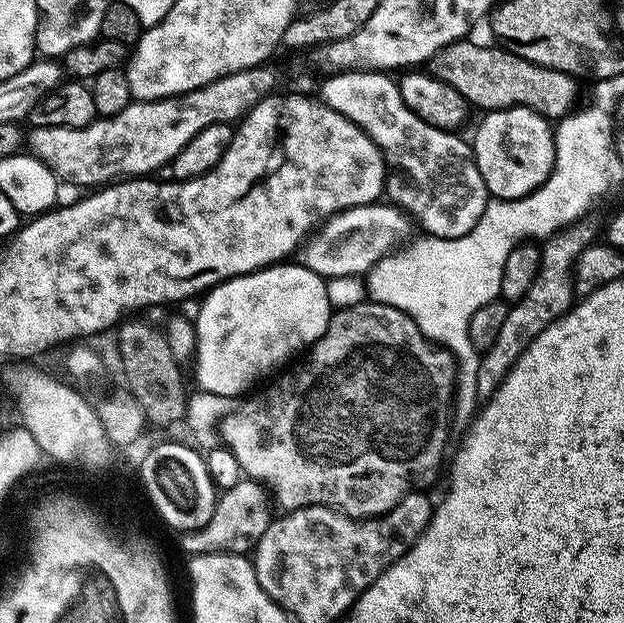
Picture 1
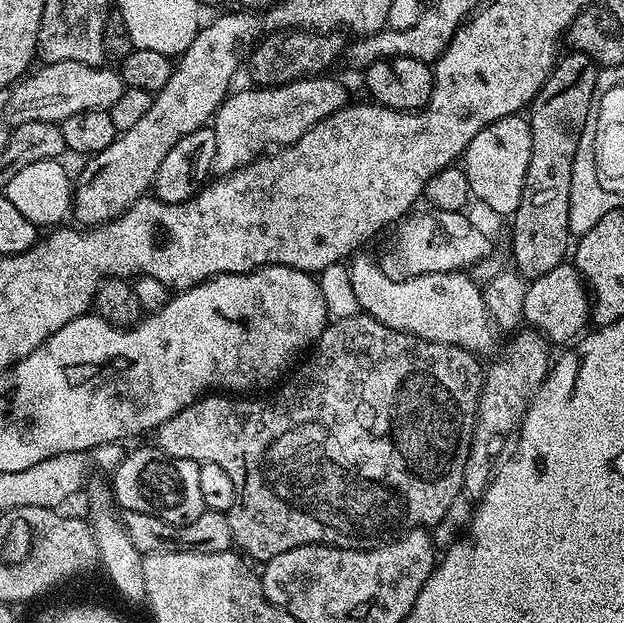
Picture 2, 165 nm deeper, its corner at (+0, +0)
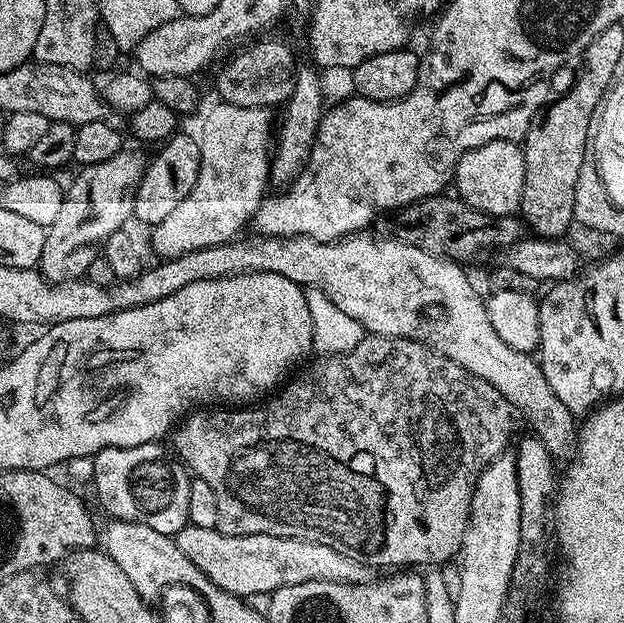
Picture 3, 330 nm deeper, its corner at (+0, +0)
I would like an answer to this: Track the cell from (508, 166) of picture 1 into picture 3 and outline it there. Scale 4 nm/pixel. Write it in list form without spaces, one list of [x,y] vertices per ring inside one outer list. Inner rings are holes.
[[[491,140],[482,146],[470,149],[456,164],[454,173],[454,188],[459,199],[476,212],[485,212],[488,216],[511,216],[519,213],[522,186],[526,178],[526,162],[524,149],[515,140]]]

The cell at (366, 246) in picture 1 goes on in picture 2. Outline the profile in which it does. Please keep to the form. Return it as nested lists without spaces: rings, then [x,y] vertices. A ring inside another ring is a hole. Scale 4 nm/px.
[[[427,210],[421,216],[409,214],[395,225],[396,244],[392,244],[384,252],[384,257],[379,257],[378,263],[382,271],[392,280],[408,280],[412,276],[421,276],[431,272],[459,272],[471,269],[471,264],[484,260],[491,250],[492,244],[488,236],[472,220],[467,220],[464,212],[442,212]]]

